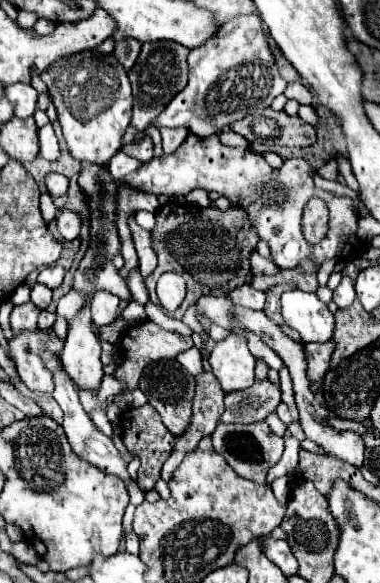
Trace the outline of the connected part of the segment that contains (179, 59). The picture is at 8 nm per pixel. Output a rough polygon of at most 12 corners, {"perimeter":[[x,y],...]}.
{"perimeter":[[143,43],[129,71],[137,131],[187,85],[189,49]]}

